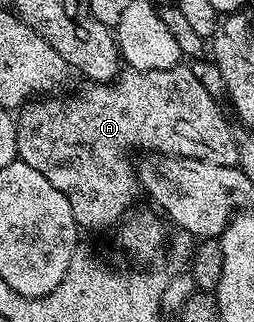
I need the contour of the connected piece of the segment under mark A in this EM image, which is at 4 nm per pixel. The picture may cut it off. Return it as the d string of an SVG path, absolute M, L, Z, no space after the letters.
M177 66L167 68L166 70L146 70L145 72L124 70L110 84L94 84L88 82L83 86L85 88L81 92L74 93L73 96L52 94L47 98L33 98L29 100L27 104L19 109L18 119L16 120L17 157L26 161L30 166L34 166L34 170L38 170L38 174L42 174L42 178L46 178L57 190L62 190L62 194L66 194L66 202L70 202L70 210L74 210L74 218L81 229L108 227L111 229L113 226L119 225L120 221L137 207L136 195L141 195L142 189L140 181L136 178L136 169L133 161L128 161L128 148L148 148L144 150L152 154L185 156L186 158L194 158L202 162L214 162L218 166L233 166L236 164L236 137L234 135L234 128L228 125L227 118L220 113L220 108L216 105L219 104L217 97L211 96L206 90L206 86L202 86L202 82L198 82L198 78L190 75L187 67Z

